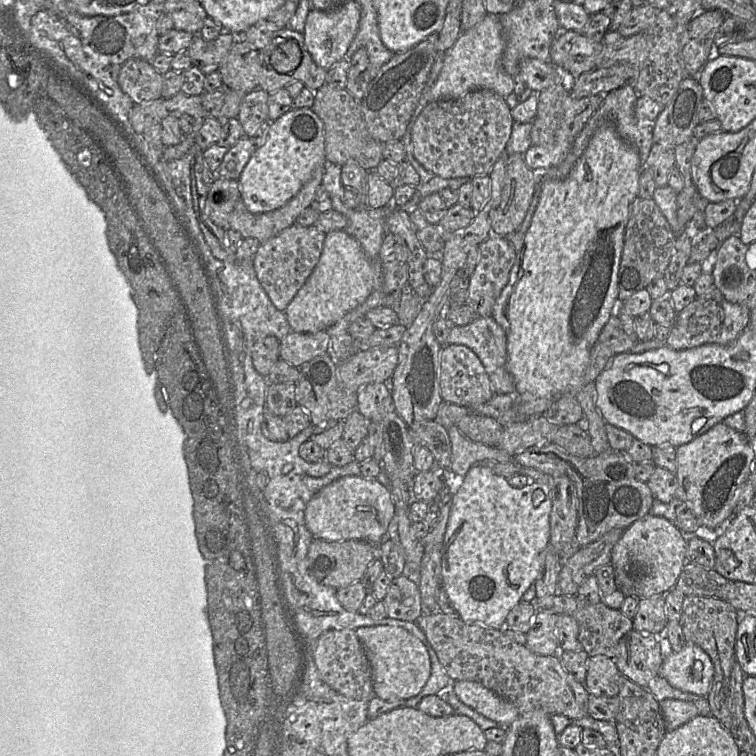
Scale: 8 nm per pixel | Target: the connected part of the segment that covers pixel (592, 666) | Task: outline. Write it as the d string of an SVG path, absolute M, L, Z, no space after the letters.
M604 655L589 656L584 686L590 695L615 697L621 688L621 676L613 659Z

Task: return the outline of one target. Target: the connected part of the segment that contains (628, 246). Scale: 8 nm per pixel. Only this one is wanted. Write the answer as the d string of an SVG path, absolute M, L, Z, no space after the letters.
M635 198L625 227L618 271L619 302L626 301L637 291L646 288L655 278L664 276L674 251L676 236L652 198Z

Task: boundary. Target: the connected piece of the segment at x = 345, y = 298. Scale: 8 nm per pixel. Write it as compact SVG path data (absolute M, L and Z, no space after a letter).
M345 230L327 233L317 265L284 310L291 331L313 334L338 322L370 295L373 273L357 239Z

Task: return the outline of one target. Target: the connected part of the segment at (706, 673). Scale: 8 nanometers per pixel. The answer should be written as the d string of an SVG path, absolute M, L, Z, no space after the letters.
M687 643L678 652L672 652L663 659L659 676L681 691L706 697L714 677L714 665L709 655L699 646Z

